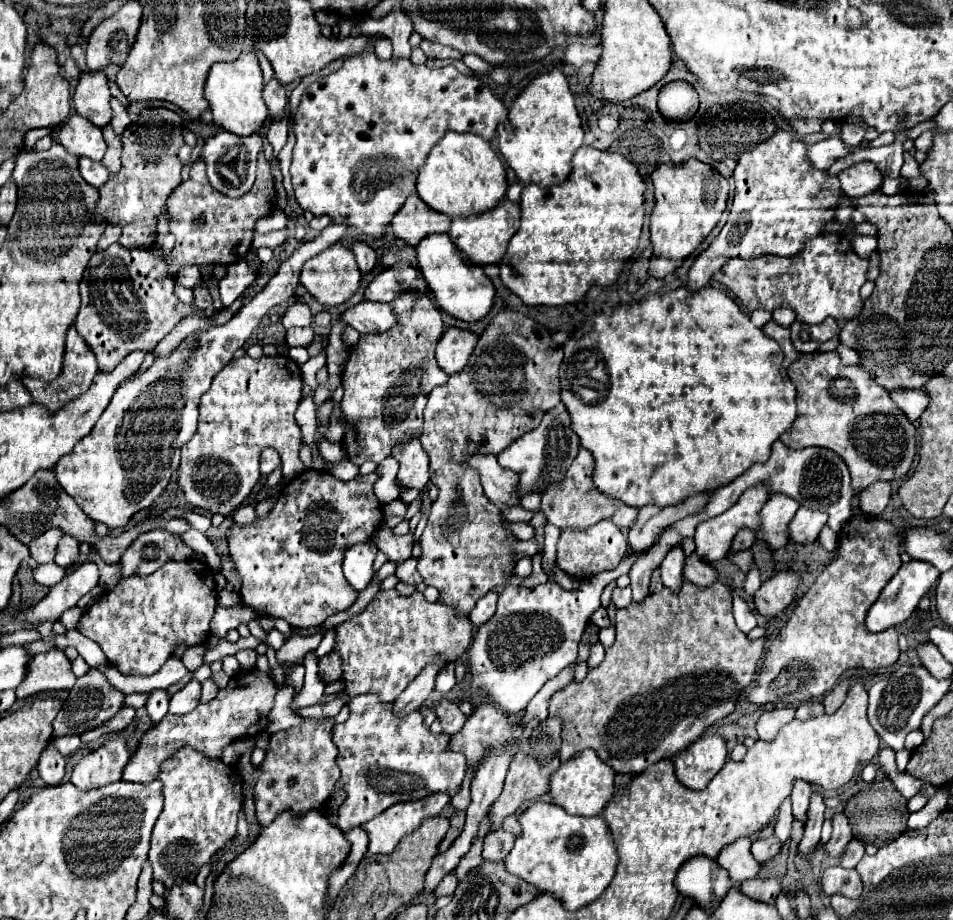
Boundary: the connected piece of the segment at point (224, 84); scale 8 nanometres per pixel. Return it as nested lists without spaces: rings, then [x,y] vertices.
[[[242,54],[236,62],[218,62],[212,66],[204,96],[210,102],[210,110],[214,116],[214,124],[236,134],[236,136],[252,136],[262,130],[266,120],[270,118],[268,108],[262,100],[262,70],[256,54]]]

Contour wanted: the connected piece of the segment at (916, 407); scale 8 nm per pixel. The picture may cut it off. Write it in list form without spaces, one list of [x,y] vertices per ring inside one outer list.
[[[904,388],[904,390],[892,390],[890,392],[892,400],[898,404],[898,408],[912,420],[916,422],[920,418],[920,414],[924,412],[924,408],[928,408],[928,394],[924,392],[924,388]]]

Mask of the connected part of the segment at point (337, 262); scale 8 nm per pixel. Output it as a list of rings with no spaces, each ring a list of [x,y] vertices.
[[[334,244],[332,248],[326,248],[324,252],[320,252],[320,256],[314,256],[312,260],[308,260],[308,264],[304,264],[302,274],[300,274],[302,286],[320,304],[326,304],[326,306],[338,306],[338,304],[344,304],[346,300],[350,300],[356,294],[356,290],[360,288],[360,280],[362,280],[362,274],[358,270],[356,258],[354,258],[352,250],[342,244]]]

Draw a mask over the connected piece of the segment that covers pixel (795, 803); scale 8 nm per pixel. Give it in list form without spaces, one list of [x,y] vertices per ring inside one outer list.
[[[798,780],[794,784],[794,790],[792,790],[792,810],[794,810],[794,818],[800,820],[802,824],[806,824],[808,820],[808,806],[810,806],[810,794],[812,794],[812,786]]]

